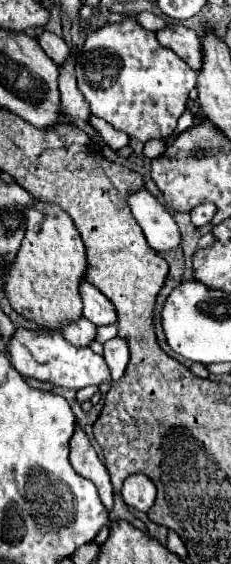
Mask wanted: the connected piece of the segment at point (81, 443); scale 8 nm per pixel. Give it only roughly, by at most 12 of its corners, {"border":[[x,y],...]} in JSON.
{"border":[[77,425],[69,442],[70,464],[90,478],[106,506],[114,506],[110,476]]}

